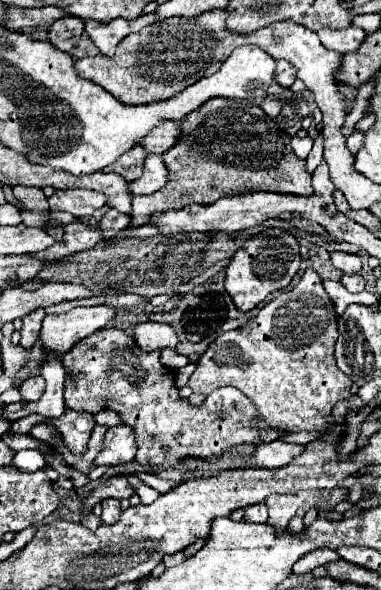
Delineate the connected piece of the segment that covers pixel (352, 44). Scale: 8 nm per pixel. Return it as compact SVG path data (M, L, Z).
M349 25L345 29L331 29L331 27L323 27L317 31L321 43L331 49L331 51L337 51L337 53L349 53L349 51L355 51L363 39L365 39L365 31L355 27L355 25Z

